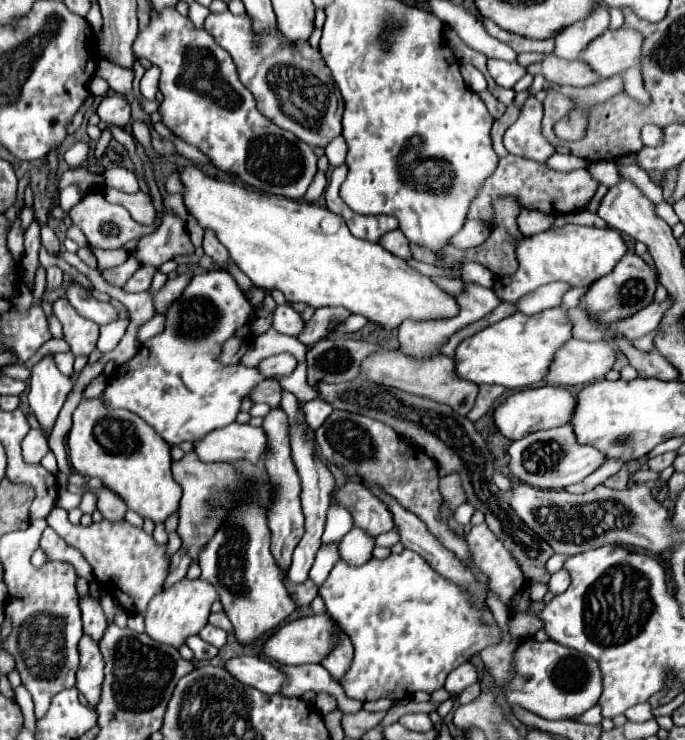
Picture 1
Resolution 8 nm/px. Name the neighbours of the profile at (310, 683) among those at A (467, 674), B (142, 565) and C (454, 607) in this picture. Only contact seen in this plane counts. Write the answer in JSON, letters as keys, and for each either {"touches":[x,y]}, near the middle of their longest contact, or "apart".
{"A":"apart","B":"apart","C":{"touches":[346,695]}}

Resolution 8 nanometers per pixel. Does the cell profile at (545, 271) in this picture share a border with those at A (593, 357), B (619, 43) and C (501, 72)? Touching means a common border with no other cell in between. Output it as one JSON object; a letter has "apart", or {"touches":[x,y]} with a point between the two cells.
{"A":"apart","B":"apart","C":"apart"}

